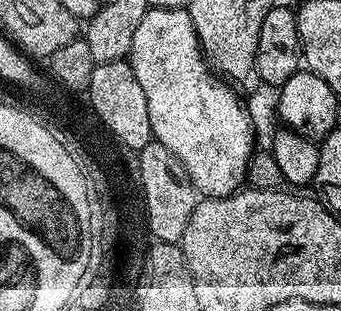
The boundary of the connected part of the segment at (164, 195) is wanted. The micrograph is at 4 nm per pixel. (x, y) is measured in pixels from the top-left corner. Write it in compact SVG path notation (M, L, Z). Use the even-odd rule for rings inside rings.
M152 142L140 151L139 170L143 201L147 204L148 224L145 228L160 244L179 244L197 203L197 189L185 166L181 166L177 154L173 154L169 146Z

